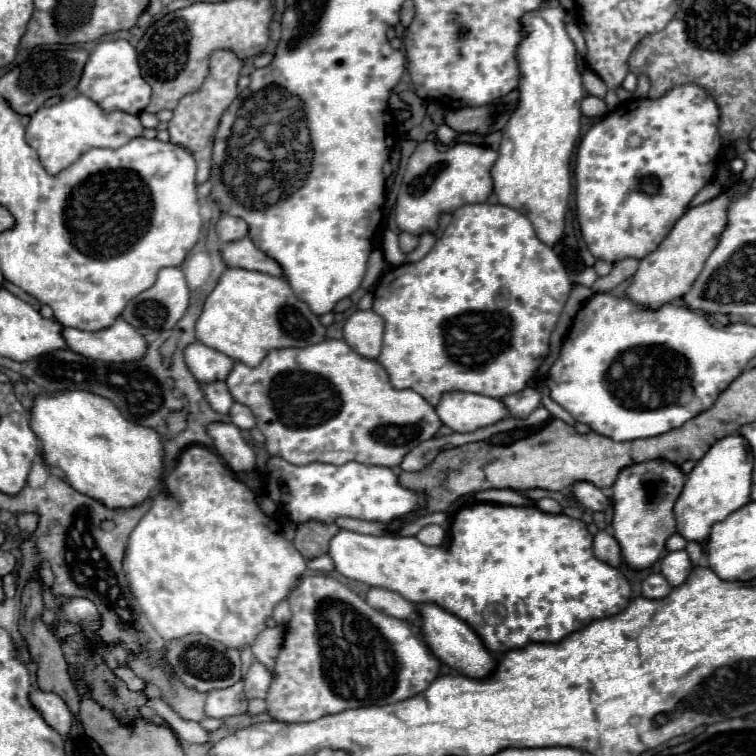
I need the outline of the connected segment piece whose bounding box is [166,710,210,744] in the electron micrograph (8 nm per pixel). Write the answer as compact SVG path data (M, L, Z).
M172 710L168 712L166 720L172 724L172 728L176 730L178 736L182 736L184 740L192 742L192 744L206 744L210 742L210 734L196 722L184 722L182 718L176 718L176 714L172 714Z

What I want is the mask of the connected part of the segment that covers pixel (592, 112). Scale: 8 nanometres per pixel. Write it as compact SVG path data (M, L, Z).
M588 94L582 100L582 114L584 116L606 116L608 114L608 106L606 106L606 102L602 98Z

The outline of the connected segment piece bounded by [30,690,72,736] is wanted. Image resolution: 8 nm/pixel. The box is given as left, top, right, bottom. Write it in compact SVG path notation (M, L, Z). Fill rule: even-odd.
M34 690L30 694L30 702L40 710L42 718L62 736L66 736L70 732L72 726L72 714L66 706L66 702L54 694L54 692L42 692L42 690Z

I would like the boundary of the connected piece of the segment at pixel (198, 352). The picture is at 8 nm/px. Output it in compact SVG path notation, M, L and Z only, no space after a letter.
M194 342L184 350L186 364L194 378L200 384L210 384L218 380L226 380L234 368L234 360L226 354L204 346L202 342Z

